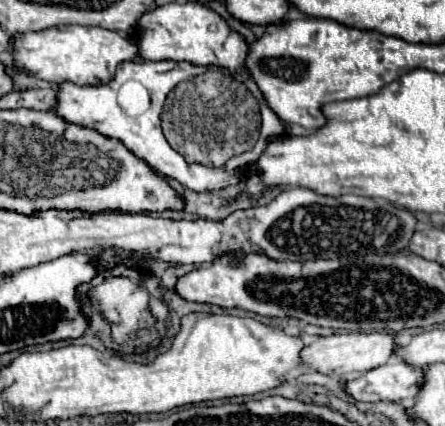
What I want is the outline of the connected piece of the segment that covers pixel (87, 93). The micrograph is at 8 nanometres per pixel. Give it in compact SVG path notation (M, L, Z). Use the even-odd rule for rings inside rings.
M124 61L118 65L112 81L102 85L76 85L64 81L56 91L56 107L54 113L68 123L96 129L104 137L118 139L124 143L128 151L132 151L138 159L144 159L152 169L180 181L182 185L194 191L216 191L236 185L240 177L234 173L238 165L248 165L256 159L254 149L246 153L246 157L234 157L234 161L226 163L226 169L206 169L206 165L186 163L180 153L176 153L160 127L160 113L163 111L166 95L178 85L192 77L192 67L188 63L178 61Z

